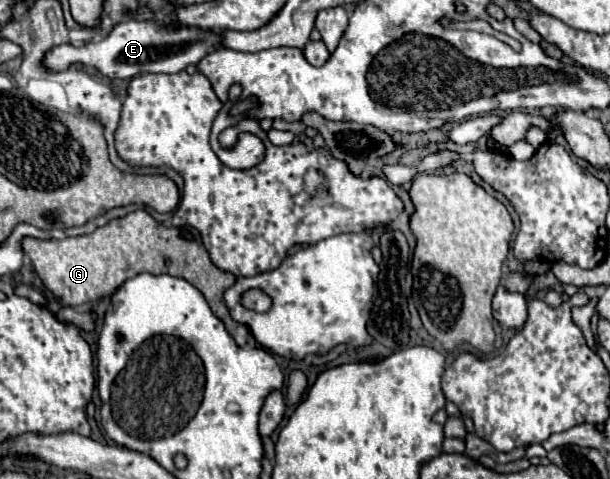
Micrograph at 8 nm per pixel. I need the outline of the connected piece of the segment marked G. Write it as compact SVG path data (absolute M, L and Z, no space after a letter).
M139 209L121 219L113 219L105 227L95 229L91 235L67 237L63 241L41 241L27 237L23 239L23 251L31 257L35 273L39 275L43 285L67 307L79 307L111 295L123 281L139 273L167 273L183 277L205 295L211 311L225 323L225 329L235 339L235 343L239 347L245 347L247 343L247 327L233 321L223 303L223 293L235 283L235 277L211 263L197 229L187 229L185 237L183 229L165 229L147 211Z

